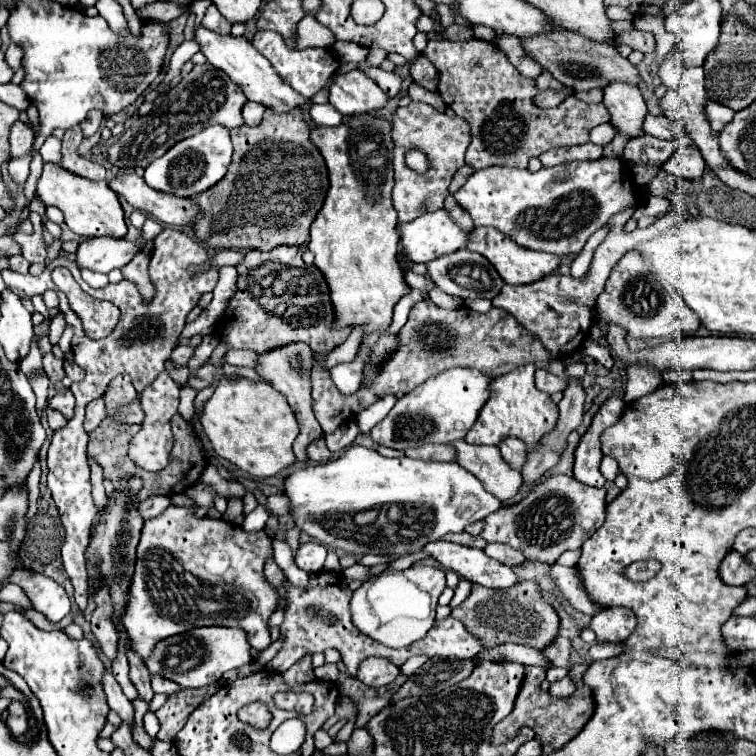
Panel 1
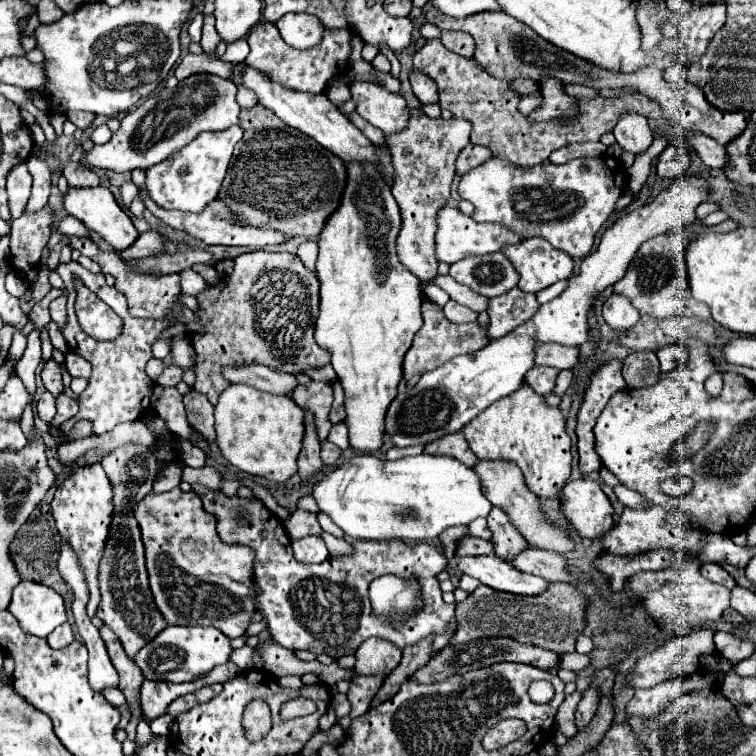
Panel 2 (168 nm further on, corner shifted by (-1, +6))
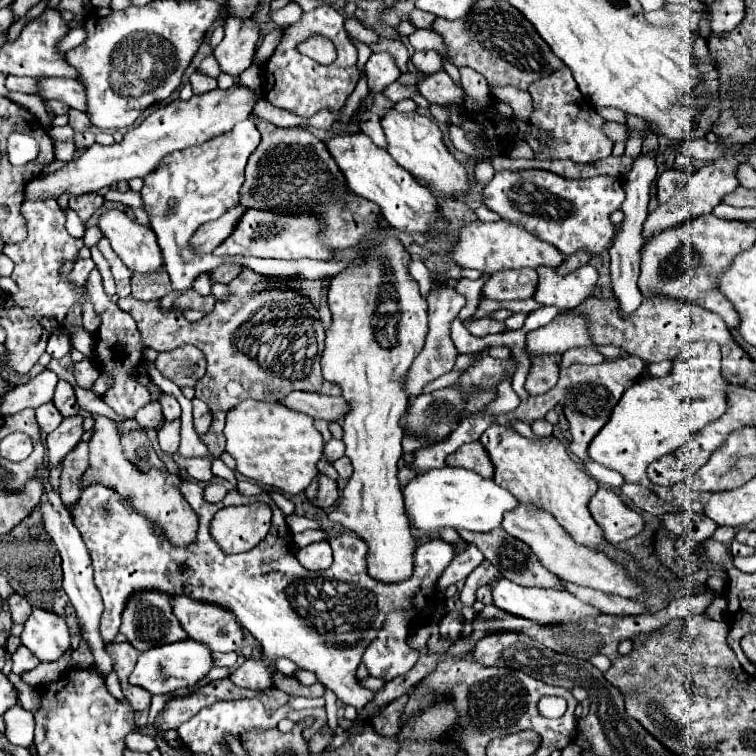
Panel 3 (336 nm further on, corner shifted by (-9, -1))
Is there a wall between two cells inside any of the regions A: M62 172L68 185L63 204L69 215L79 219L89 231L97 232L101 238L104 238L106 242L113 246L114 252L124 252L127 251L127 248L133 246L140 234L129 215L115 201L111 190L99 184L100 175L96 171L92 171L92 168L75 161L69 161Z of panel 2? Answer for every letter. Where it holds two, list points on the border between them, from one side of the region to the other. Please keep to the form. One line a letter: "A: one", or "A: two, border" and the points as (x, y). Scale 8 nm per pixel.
A: two, border (99, 185), (83, 187), (68, 188)

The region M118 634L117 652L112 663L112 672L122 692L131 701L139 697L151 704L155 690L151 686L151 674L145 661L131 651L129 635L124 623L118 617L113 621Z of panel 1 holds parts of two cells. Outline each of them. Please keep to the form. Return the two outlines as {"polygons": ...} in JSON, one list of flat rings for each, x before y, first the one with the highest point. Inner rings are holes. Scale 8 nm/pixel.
{"polygons":[[[118,617,113,621,118,634,117,652,112,663,112,672,116,682,122,688,122,692,131,701,138,697,137,690,129,678,129,662,127,658,127,647,129,646,129,635,127,635,124,623]],[[131,645,127,647,127,658,129,662,129,678,137,690,138,697,146,704,151,704,155,696,155,690,151,686,151,674,145,661,138,654,131,651]]]}

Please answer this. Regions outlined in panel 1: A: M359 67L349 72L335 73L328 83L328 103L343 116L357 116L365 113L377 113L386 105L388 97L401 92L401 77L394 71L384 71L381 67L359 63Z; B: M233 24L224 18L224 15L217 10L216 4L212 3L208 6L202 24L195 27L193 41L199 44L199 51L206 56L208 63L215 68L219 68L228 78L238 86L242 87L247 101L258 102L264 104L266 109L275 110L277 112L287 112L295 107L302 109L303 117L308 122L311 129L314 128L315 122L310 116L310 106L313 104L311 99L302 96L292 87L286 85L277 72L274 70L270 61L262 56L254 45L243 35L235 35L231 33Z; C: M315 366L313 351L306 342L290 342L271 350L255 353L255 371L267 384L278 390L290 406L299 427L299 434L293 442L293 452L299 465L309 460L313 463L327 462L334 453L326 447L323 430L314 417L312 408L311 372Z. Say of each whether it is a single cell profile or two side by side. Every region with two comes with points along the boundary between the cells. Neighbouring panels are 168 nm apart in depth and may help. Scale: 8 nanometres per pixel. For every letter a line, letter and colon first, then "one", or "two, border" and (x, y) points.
A: two, border (357, 68), (361, 69), (387, 97)
B: two, border (202, 23), (213, 31), (224, 34), (230, 33)
C: two, border (323, 436), (315, 439), (305, 449), (306, 456), (309, 459)

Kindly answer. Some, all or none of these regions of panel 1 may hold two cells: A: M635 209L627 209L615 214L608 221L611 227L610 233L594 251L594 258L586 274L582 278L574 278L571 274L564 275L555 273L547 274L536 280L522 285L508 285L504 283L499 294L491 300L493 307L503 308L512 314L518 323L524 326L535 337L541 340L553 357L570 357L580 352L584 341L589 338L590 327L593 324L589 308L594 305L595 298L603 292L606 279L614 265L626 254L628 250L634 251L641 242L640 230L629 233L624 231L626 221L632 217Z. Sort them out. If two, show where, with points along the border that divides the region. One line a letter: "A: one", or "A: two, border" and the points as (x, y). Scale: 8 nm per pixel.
A: one

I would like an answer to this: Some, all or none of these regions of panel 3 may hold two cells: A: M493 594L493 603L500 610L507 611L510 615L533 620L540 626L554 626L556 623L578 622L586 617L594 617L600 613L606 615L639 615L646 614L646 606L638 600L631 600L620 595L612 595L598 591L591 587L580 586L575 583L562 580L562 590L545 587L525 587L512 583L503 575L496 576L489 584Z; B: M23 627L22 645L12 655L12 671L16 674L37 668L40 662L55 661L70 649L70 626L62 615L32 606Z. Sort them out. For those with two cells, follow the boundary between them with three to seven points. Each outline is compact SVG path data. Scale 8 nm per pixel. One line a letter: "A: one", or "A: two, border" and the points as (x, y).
A: two, border (562, 588), (564, 587), (582, 602), (587, 602), (600, 611)
B: two, border (22, 645), (29, 649), (40, 661)

